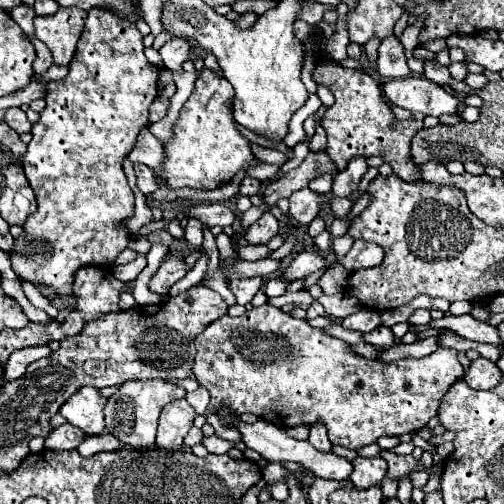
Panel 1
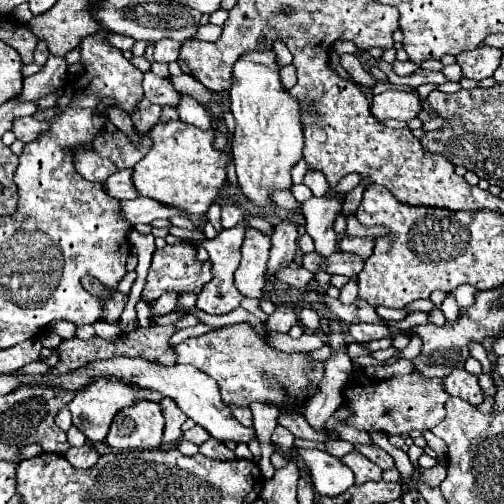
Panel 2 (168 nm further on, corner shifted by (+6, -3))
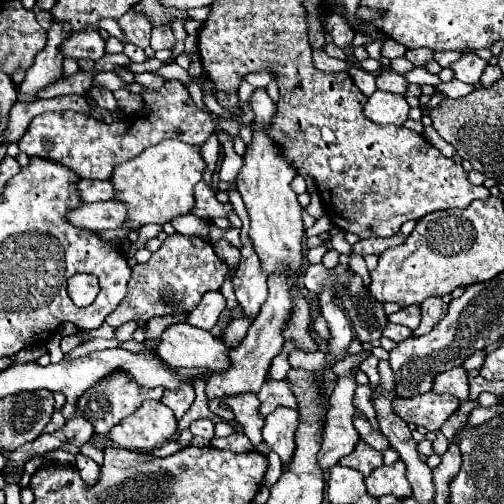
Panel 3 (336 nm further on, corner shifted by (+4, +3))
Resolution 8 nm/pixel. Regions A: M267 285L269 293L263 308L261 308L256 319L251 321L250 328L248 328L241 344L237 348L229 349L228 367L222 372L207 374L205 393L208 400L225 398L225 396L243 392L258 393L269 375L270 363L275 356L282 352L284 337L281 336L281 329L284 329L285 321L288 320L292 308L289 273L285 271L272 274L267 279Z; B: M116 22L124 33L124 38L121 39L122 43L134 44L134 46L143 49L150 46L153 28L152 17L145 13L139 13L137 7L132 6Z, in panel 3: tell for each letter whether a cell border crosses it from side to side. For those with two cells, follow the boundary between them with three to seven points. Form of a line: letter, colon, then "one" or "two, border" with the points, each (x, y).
A: one
B: one

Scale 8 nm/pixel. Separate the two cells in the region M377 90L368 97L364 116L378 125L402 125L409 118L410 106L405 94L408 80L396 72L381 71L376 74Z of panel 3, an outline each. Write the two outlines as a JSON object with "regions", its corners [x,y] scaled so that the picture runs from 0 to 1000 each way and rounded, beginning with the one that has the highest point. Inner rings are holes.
{"regions":[[[[756,141],[746,147],[748,177],[768,183],[780,183],[788,188],[804,190],[810,179],[810,159],[802,155],[802,149],[786,147],[786,143]]],[[[748,177],[730,192],[720,224],[750,248],[798,248],[812,234],[812,218],[804,190]]]]}

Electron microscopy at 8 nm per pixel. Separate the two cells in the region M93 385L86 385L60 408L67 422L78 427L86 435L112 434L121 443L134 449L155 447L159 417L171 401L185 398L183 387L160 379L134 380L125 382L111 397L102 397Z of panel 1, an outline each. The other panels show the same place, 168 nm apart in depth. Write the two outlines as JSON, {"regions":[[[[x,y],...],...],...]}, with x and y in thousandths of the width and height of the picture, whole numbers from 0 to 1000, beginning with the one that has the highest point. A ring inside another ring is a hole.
{"regions":[[[[317,752],[266,754],[240,764],[208,802],[208,853],[266,891],[308,887],[315,827],[339,796],[367,790],[363,768]]],[[[171,764],[119,810],[133,837],[155,847],[171,863],[208,861],[208,802],[214,788],[202,788],[185,764]]]]}

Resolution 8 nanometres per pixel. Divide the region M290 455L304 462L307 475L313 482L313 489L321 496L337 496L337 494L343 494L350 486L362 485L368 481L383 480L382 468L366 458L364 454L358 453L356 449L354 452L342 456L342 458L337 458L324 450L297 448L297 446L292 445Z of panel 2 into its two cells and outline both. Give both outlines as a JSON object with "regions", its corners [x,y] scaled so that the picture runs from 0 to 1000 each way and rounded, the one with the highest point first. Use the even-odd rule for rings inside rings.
{"regions":[[[[579,883],[575,903],[603,917],[609,942],[621,956],[621,970],[637,984],[669,984],[704,962],[698,931],[685,925],[675,909],[643,893],[589,889]]],[[[706,891],[694,901],[675,909],[685,925],[698,931],[704,948],[704,962],[718,962],[730,954],[752,954],[758,950],[758,929],[742,921],[722,901],[710,899]]]]}

